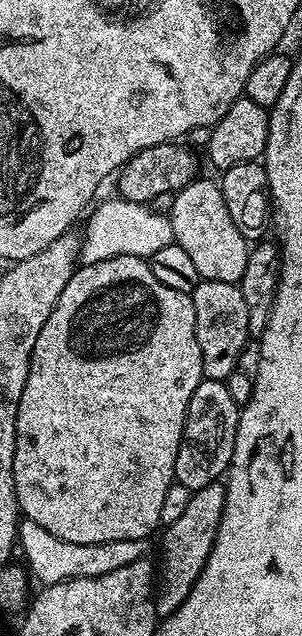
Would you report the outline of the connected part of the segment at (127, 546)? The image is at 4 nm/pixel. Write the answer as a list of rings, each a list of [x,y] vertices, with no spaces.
[[[26,519],[19,522],[18,548],[23,549],[22,560],[29,570],[30,576],[39,580],[40,586],[56,585],[62,581],[71,581],[75,577],[100,577],[109,575],[109,571],[117,571],[125,567],[125,563],[144,560],[147,541],[121,539],[113,543],[65,543],[57,539],[57,535],[49,535],[45,527],[37,527],[37,523]]]

